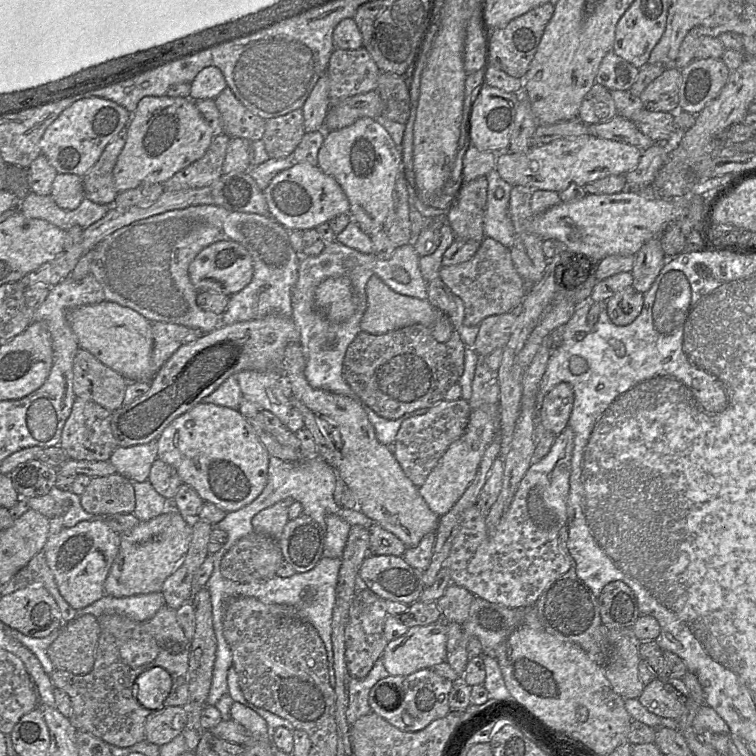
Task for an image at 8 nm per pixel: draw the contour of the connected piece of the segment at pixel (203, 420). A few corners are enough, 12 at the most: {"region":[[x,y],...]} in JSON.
{"region":[[200,402],[157,458],[225,512],[253,502],[270,455],[239,409]]}

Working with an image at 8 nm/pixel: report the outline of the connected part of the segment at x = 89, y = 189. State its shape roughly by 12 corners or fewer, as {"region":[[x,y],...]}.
{"region":[[127,127],[105,147],[82,177],[84,197],[113,206],[113,168]]}

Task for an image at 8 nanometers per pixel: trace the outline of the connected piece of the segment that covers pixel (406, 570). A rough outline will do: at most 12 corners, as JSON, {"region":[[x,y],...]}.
{"region":[[369,554],[358,578],[385,600],[410,605],[423,572],[403,556]]}

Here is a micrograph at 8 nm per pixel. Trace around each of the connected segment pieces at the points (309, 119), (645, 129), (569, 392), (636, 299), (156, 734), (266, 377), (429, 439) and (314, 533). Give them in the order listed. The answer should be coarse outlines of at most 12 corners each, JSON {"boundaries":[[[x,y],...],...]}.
{"boundaries":[[[325,70],[300,109],[305,133],[322,130],[328,109]],[[645,108],[631,117],[654,143],[674,136],[674,114]],[[557,384],[538,411],[542,425],[559,435],[574,402],[572,386]],[[627,286],[606,300],[605,310],[617,326],[641,313],[644,295]],[[182,706],[148,716],[146,740],[158,746],[172,741],[187,727]],[[280,372],[237,373],[243,398],[287,427],[290,383]],[[467,400],[402,421],[391,448],[416,487],[465,433]],[[310,516],[289,520],[278,539],[297,573],[323,557],[325,532]]]}

